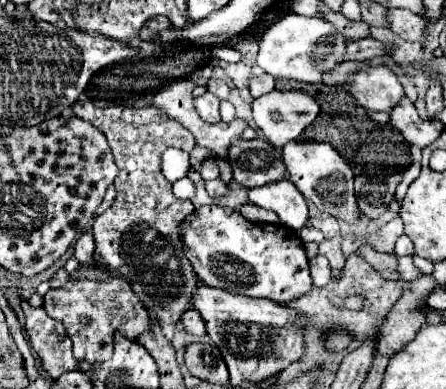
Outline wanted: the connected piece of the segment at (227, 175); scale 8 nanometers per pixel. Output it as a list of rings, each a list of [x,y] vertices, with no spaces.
[[[210,152],[208,154],[208,157],[212,157],[214,161],[216,161],[217,166],[219,167],[220,171],[220,179],[224,181],[227,184],[230,184],[231,179],[233,177],[232,175],[232,168],[230,167],[230,163],[228,161],[221,159],[213,152]]]

